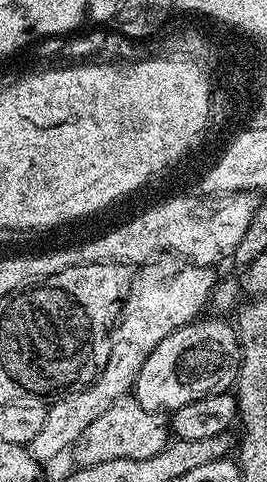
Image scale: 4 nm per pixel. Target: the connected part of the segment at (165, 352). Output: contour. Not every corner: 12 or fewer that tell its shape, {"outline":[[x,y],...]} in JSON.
{"outline":[[207,317],[171,331],[131,390],[147,411],[228,393],[241,339]]}

